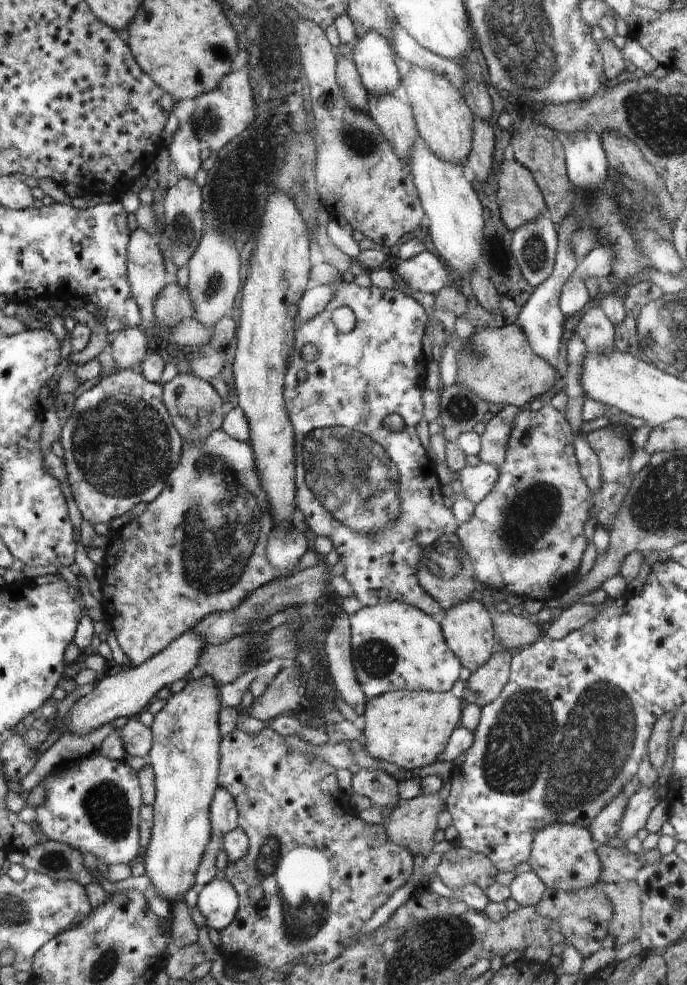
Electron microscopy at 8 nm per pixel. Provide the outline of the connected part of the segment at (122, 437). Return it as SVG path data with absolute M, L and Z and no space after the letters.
M116 370L116 372L112 372L112 374L102 376L94 387L82 392L80 397L75 400L74 412L67 418L66 425L61 428L59 441L62 448L64 448L62 465L66 468L68 483L78 506L78 510L80 510L83 520L90 522L92 526L100 524L101 522L102 524L109 524L110 526L114 518L118 518L118 516L122 516L122 514L131 511L136 504L140 504L140 502L147 502L150 504L153 500L156 500L165 488L165 484L167 483L168 476L170 476L172 469L175 469L180 462L184 441L178 434L176 427L173 425L171 416L164 406L163 388L161 385L161 383L149 381L139 370Z

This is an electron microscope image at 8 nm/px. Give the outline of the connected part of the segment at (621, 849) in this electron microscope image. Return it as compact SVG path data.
M597 844L597 855L601 862L601 875L594 887L600 889L613 904L613 915L609 924L609 934L614 937L615 944L623 945L638 938L641 932L641 888L638 886L636 875L647 864L659 861L660 851L649 849L638 853L630 853L626 846L608 846Z

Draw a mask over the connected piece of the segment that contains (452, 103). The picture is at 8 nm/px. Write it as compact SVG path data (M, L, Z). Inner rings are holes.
M412 65L401 78L401 85L408 94L415 126L419 136L440 160L453 165L466 165L473 145L475 115L470 110L462 92L454 88L445 76Z

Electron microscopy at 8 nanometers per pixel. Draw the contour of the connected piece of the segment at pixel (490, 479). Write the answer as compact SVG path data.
M480 461L477 466L464 465L458 474L460 484L463 484L461 497L466 497L477 505L494 488L499 470Z

